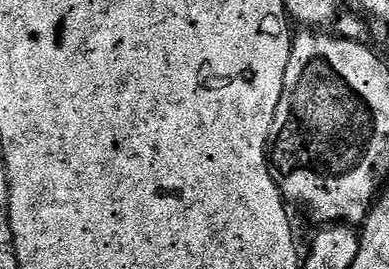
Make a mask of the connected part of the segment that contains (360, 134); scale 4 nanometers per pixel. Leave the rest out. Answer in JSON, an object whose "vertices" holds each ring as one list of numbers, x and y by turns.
{"vertices":[[313,61,311,65,315,67,302,71,295,92,290,92,291,120,278,128,269,162,274,177,301,173,301,187,327,187,331,181,349,177,362,161,369,145,369,128,361,121,353,89,331,69,331,61]]}

